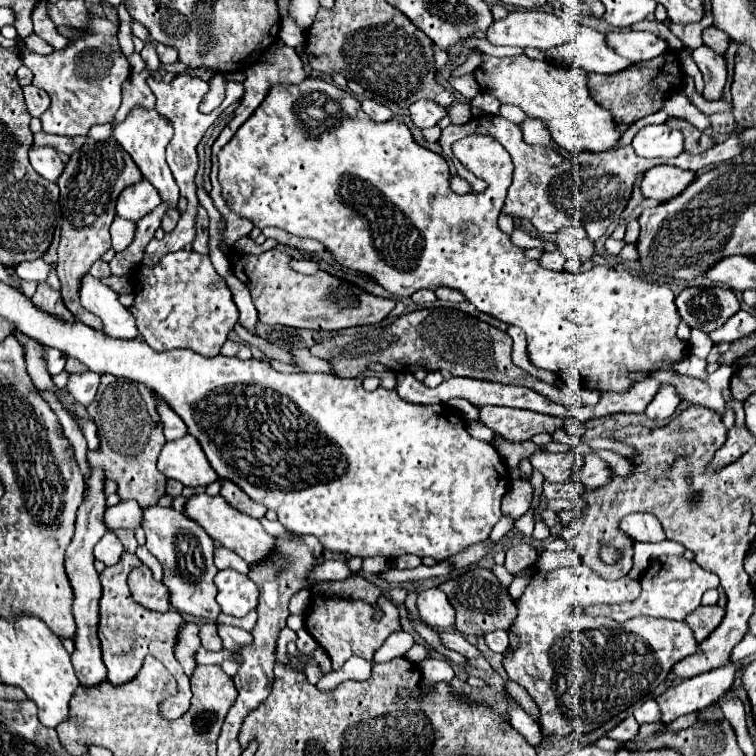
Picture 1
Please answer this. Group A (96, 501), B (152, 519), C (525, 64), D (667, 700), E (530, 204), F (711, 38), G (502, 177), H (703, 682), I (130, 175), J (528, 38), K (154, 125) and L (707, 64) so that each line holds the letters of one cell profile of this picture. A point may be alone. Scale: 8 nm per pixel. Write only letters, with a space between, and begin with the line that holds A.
A
B
C
D H
E
F
G
I
J
K
L

